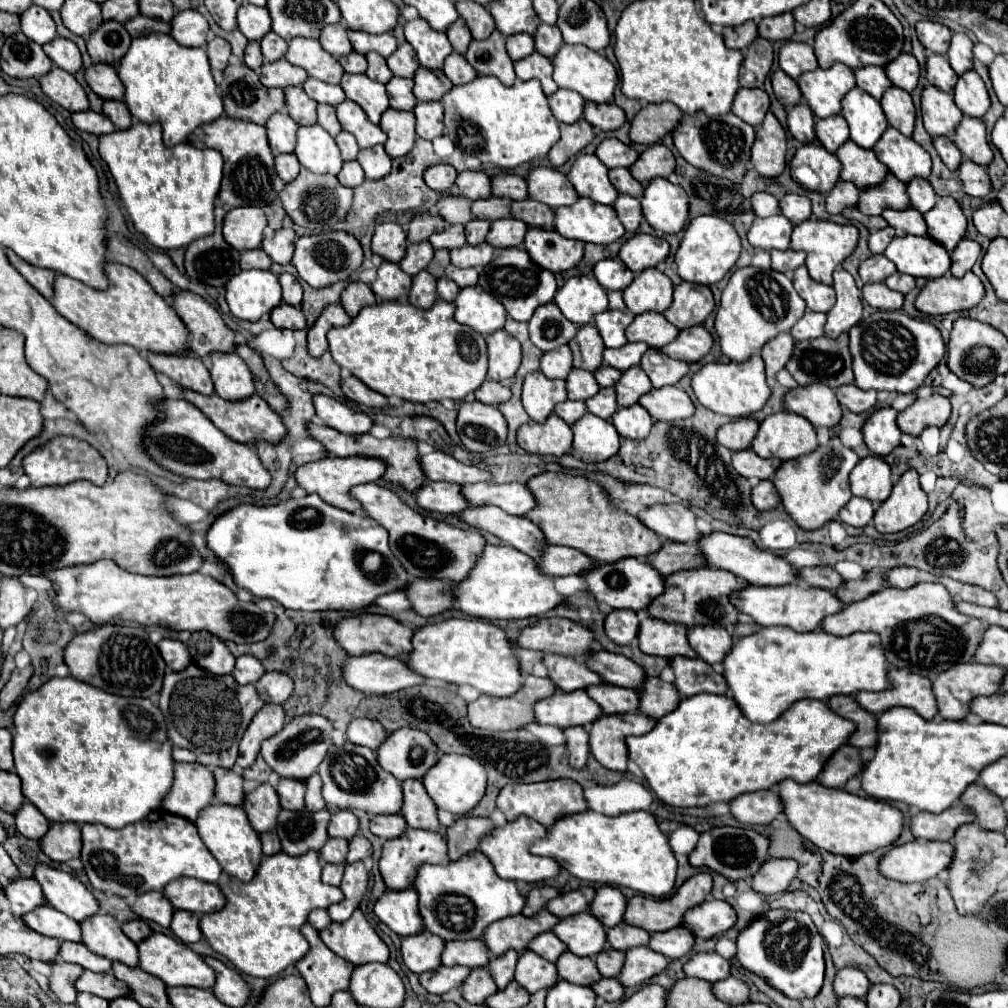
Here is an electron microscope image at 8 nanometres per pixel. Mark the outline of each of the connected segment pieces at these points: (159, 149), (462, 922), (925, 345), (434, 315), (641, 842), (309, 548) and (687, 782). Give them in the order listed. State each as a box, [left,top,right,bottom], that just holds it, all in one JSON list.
[[100,122,222,250],[414,850,526,940],[850,310,946,392],[328,300,488,404],[532,810,678,898],[206,494,408,610],[626,694,856,808]]

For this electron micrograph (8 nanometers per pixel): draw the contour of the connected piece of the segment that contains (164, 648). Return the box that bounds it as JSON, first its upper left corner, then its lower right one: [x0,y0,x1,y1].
[158,638,192,672]

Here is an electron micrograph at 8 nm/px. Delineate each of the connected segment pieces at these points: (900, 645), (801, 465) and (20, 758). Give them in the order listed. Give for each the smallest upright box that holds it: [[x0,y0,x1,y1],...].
[[820,584,986,678],[772,438,860,530],[14,676,174,828]]

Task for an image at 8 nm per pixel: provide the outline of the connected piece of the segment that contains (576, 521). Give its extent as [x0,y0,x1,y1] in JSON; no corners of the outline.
[524,472,662,564]

